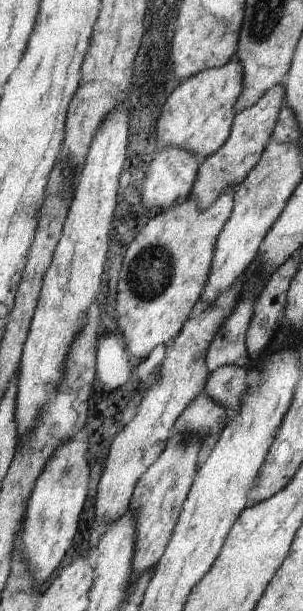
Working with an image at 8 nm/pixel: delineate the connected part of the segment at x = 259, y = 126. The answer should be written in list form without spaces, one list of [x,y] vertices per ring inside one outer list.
[[[283,83],[268,89],[254,105],[234,114],[228,139],[212,155],[198,162],[196,177],[190,189],[188,197],[196,203],[198,209],[208,209],[216,198],[226,191],[226,188],[235,188],[243,179],[260,157],[264,146],[269,142],[272,127],[276,123],[278,111],[284,104],[285,86]]]

